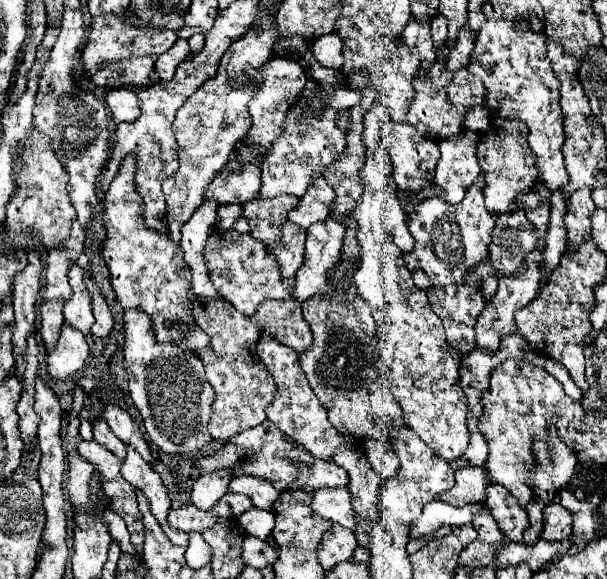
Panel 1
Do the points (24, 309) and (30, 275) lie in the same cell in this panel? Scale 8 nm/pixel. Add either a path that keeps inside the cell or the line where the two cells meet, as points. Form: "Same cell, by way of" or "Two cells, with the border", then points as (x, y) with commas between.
Same cell, by way of (28, 292)

